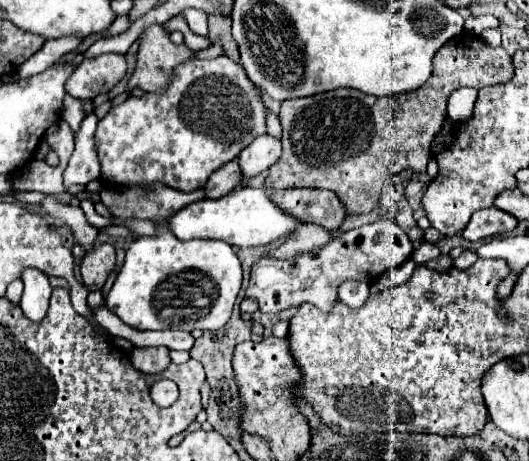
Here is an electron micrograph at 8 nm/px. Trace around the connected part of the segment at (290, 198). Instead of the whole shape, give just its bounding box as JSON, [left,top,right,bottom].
[270,189,348,233]

